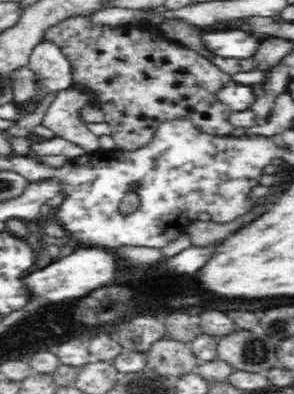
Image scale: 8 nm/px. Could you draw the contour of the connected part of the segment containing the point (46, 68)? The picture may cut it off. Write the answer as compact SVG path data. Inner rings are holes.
M45 39L32 47L29 62L32 69L44 77L44 94L72 88L71 62L58 43Z

